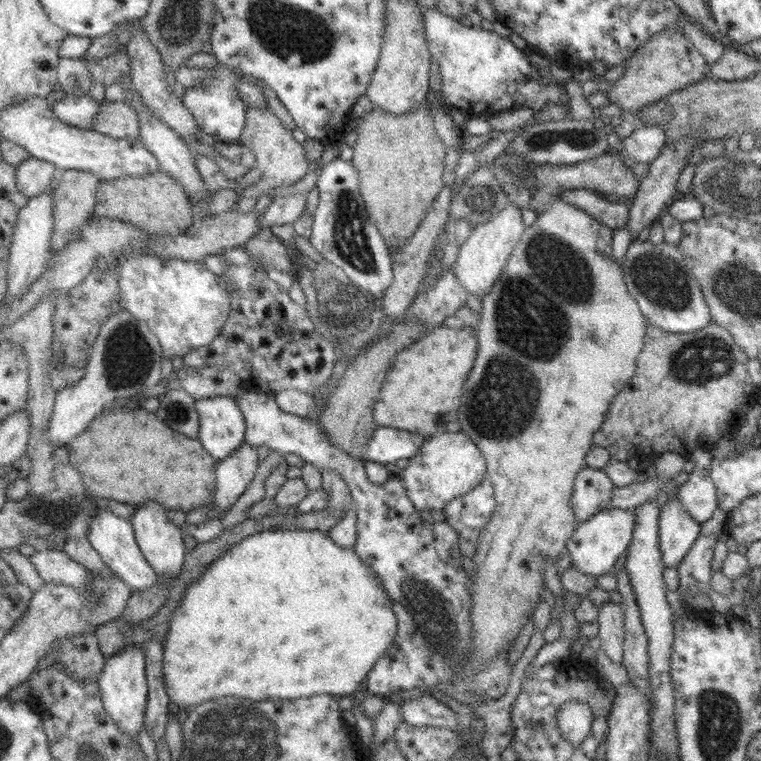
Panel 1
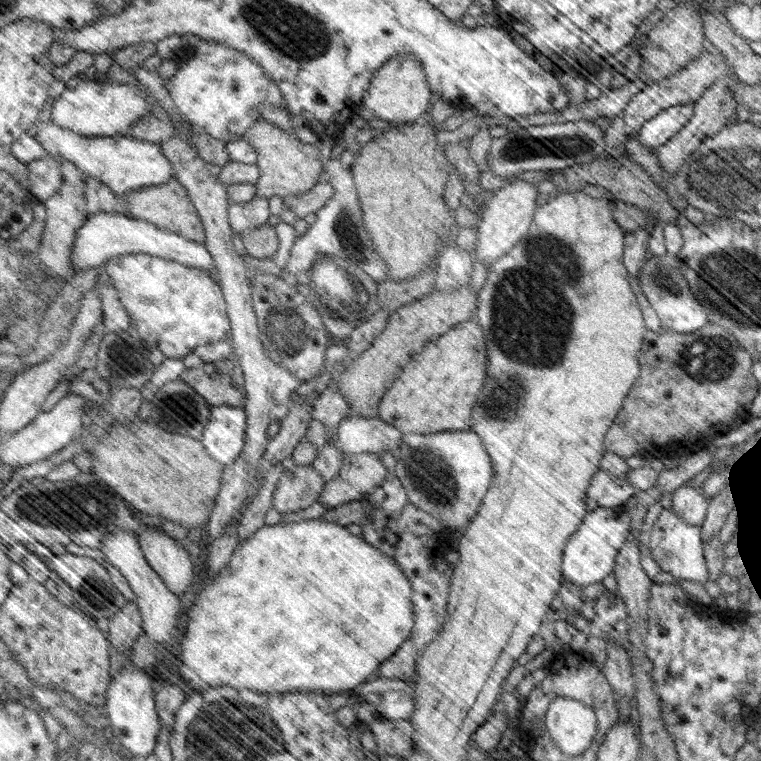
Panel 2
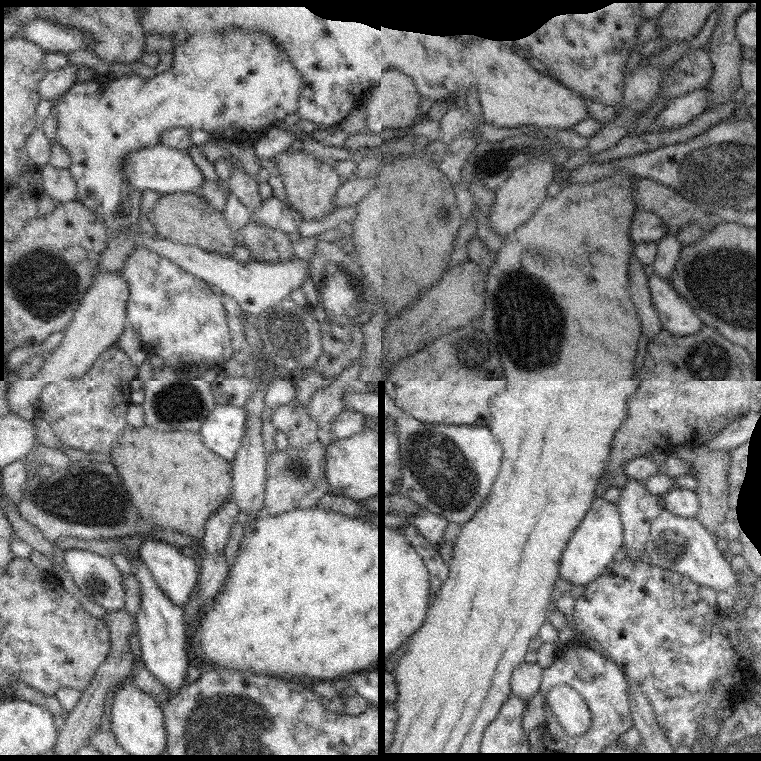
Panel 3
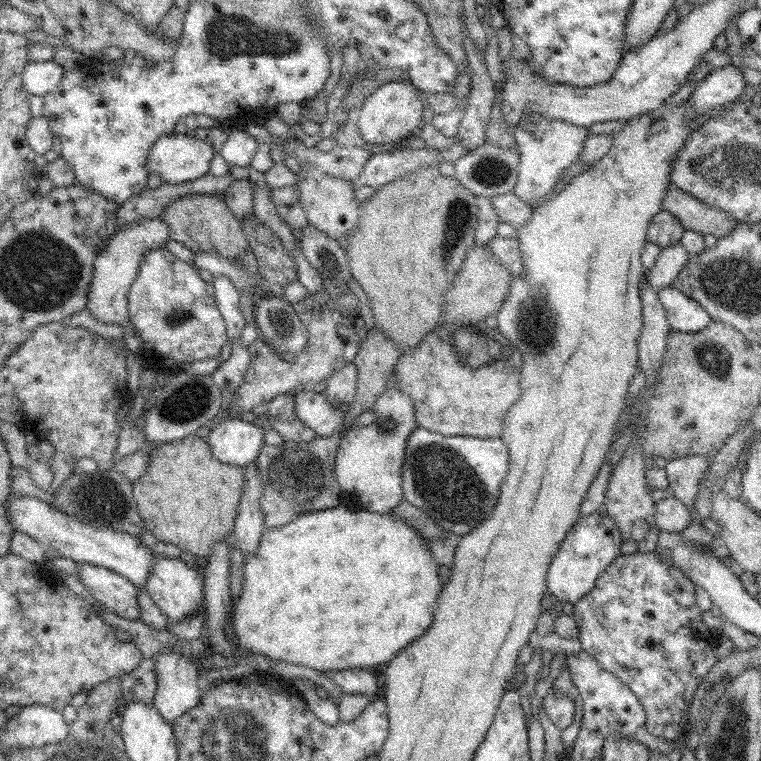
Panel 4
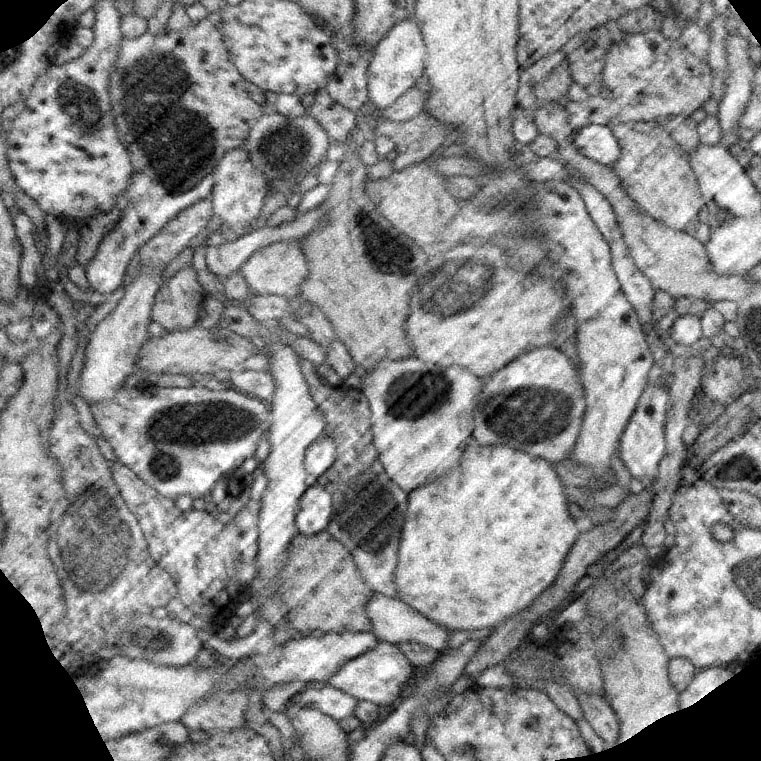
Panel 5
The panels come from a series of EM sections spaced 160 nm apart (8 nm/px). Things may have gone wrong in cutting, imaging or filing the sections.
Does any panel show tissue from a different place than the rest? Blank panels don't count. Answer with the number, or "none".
none

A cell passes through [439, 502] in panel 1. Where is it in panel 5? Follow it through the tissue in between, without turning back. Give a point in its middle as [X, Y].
[536, 405]

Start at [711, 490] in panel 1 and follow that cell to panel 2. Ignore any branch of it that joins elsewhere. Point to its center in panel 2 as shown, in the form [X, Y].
[690, 503]

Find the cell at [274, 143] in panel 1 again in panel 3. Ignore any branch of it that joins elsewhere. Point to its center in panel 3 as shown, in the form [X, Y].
[310, 184]

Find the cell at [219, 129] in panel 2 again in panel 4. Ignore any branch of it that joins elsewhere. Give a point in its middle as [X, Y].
[244, 52]

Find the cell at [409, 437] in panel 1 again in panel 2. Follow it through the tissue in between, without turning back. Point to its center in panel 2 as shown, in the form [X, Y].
[357, 435]

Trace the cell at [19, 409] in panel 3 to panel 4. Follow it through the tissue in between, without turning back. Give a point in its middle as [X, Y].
[119, 267]

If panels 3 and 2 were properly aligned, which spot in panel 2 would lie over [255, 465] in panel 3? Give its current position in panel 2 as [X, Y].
[258, 471]

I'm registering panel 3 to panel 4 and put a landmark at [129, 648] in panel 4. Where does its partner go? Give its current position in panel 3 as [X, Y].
[126, 642]

